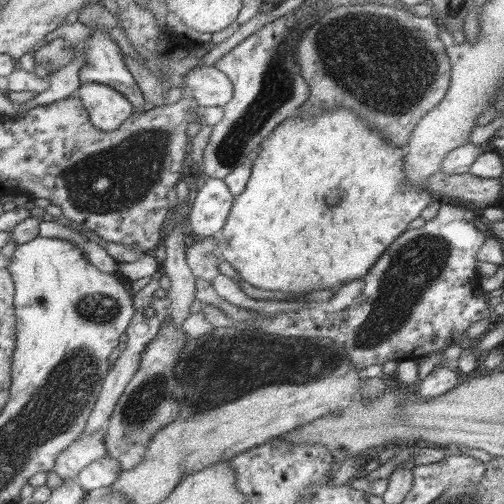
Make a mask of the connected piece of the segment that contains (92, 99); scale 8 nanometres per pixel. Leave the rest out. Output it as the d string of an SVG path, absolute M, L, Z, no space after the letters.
M89 82L76 90L90 123L103 132L115 130L132 115L131 103L114 88Z

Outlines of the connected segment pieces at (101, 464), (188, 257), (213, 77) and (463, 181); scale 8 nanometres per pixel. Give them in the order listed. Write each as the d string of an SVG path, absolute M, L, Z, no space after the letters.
M103 455L96 458L92 463L84 466L75 480L88 492L96 493L103 491L113 484L121 474L119 462L113 457Z
M205 237L201 242L187 245L184 250L185 262L188 264L194 278L206 281L213 280L219 274L217 254L213 255L211 249L215 247L215 237Z
M197 65L183 77L185 93L195 97L201 109L221 107L232 99L234 92L229 77L211 65Z
M435 172L427 179L426 190L439 199L449 197L467 202L491 205L501 194L499 178L480 178L465 172L463 174L443 174Z

